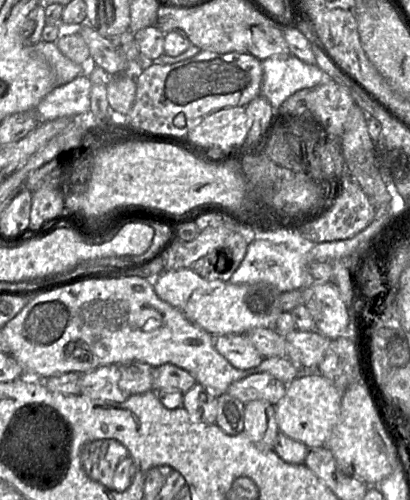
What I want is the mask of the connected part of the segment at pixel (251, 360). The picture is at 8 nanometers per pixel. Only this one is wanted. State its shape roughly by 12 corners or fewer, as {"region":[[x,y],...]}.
{"region":[[247,334],[213,336],[213,346],[240,370],[263,360]]}

